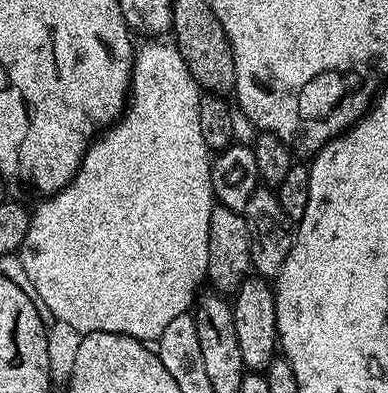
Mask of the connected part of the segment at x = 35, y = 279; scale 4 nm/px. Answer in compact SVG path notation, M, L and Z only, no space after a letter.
M150 38L147 44L138 44L134 53L134 69L130 75L130 95L128 103L117 121L105 129L87 148L78 173L65 184L61 192L45 197L38 209L33 209L28 226L28 234L24 234L22 247L17 256L24 264L25 273L32 281L39 294L38 304L47 313L51 312L62 324L67 324L77 334L87 332L111 332L124 334L143 342L156 342L160 334L168 327L172 318L180 318L180 314L190 312L195 307L196 297L206 280L208 270L208 234L212 222L212 210L216 206L214 187L210 181L211 149L204 142L204 134L200 134L200 101L203 93L194 81L194 75L188 70L177 44L162 38Z

